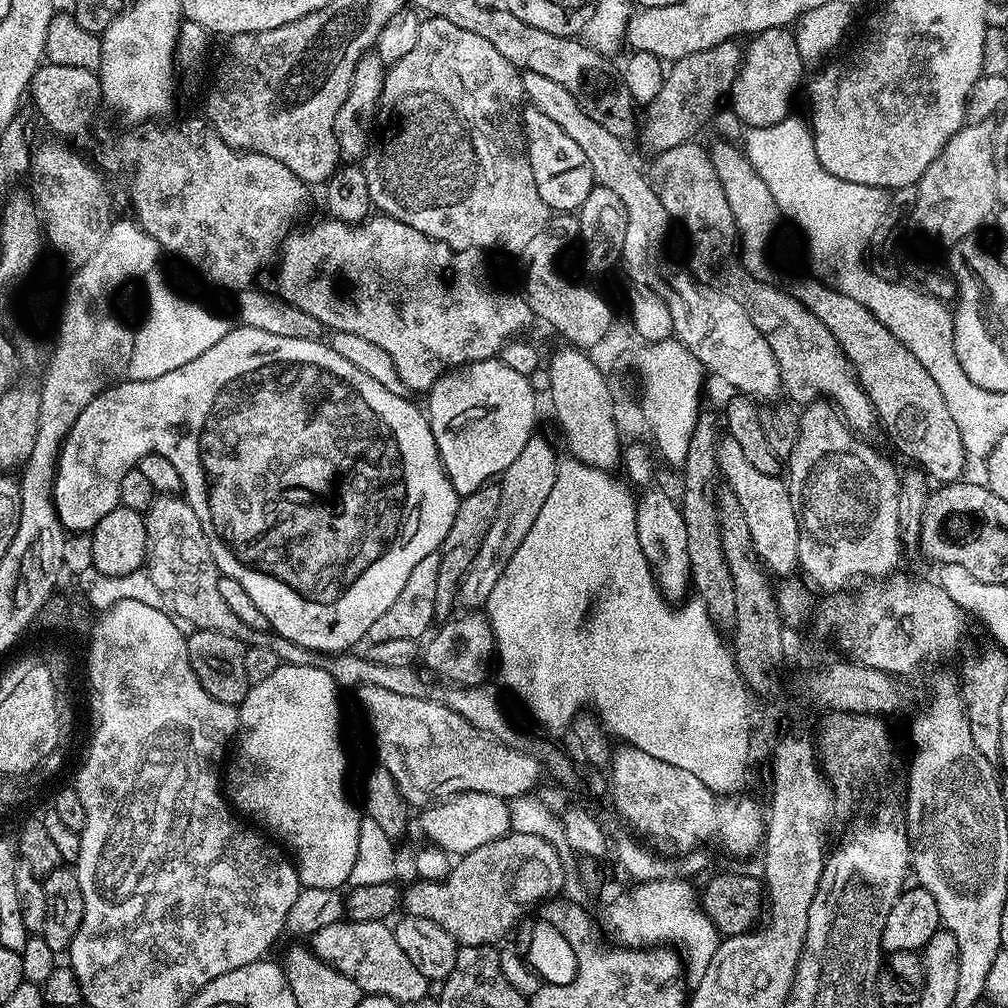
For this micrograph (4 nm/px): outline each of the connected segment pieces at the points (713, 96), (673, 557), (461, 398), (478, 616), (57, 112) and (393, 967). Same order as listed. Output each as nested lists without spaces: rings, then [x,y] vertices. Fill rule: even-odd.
[[[735,39],[726,40],[718,46],[710,46],[710,50],[698,50],[698,54],[686,54],[686,58],[671,61],[658,98],[643,105],[638,120],[638,139],[646,151],[659,154],[689,143],[695,137],[692,135],[711,118],[716,103],[731,93],[742,59],[742,48],[737,44]]]
[[[652,492],[637,503],[636,512],[638,546],[642,546],[642,554],[646,554],[660,593],[669,602],[683,601],[689,595],[692,578],[686,550],[686,522],[683,521],[681,505],[660,492]]]
[[[498,358],[480,360],[445,372],[432,384],[426,399],[428,424],[434,434],[440,460],[451,484],[461,496],[468,496],[492,479],[503,475],[535,431],[537,393],[532,390],[527,376],[511,370]]]
[[[468,610],[463,614],[465,616],[458,620],[452,618],[441,623],[444,625],[440,629],[437,627],[427,637],[422,648],[422,664],[433,677],[443,678],[456,686],[483,684],[489,679],[488,663],[491,660],[493,663],[496,656],[496,639],[492,633],[488,617],[483,611]],[[440,676],[445,676],[445,678]]]
[[[41,63],[30,85],[30,100],[36,112],[57,132],[57,137],[80,136],[92,124],[96,107],[101,107],[100,78],[93,69]]]
[[[339,920],[330,926],[322,926],[322,930],[314,933],[310,938],[310,947],[319,960],[346,974],[346,978],[358,982],[361,993],[389,996],[401,1006],[415,1005],[416,1001],[429,995],[430,982],[424,977],[422,970],[418,970],[418,966],[414,966],[414,962],[406,958],[402,946],[398,946],[395,931],[385,921]]]

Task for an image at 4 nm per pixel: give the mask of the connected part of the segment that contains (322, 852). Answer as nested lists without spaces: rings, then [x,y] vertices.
[[[281,662],[278,666],[278,670],[276,670],[274,674],[270,674],[270,678],[266,678],[265,681],[258,682],[249,687],[246,698],[238,706],[240,709],[240,730],[238,733],[240,761],[237,762],[236,769],[232,772],[232,785],[230,785],[229,788],[227,785],[227,799],[230,801],[231,807],[235,809],[237,813],[243,814],[249,821],[257,820],[257,822],[252,822],[259,825],[269,837],[279,841],[279,843],[295,857],[294,863],[296,872],[300,876],[301,885],[306,888],[343,889],[343,887],[348,884],[350,870],[354,870],[354,858],[358,854],[358,834],[360,833],[360,821],[362,816],[358,811],[357,805],[355,808],[355,806],[348,801],[347,794],[344,793],[344,775],[348,772],[348,756],[344,753],[344,740],[340,737],[339,694],[341,695],[338,691],[338,686],[334,682],[334,678],[330,678],[330,674],[326,674],[326,670],[318,670],[318,666],[294,666],[293,664]]]

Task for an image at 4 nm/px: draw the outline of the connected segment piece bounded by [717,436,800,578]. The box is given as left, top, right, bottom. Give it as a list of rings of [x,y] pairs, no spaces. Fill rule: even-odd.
[[[731,437],[721,439],[717,450],[718,471],[731,490],[738,502],[741,503],[742,512],[746,515],[746,522],[749,523],[753,551],[756,553],[760,562],[773,574],[780,575],[780,578],[791,575],[793,569],[799,565],[797,558],[798,542],[800,541],[800,527],[797,522],[797,514],[794,510],[793,500],[789,496],[787,483],[777,476],[762,474],[760,470],[750,465],[746,456],[742,453],[738,442],[734,442]]]

